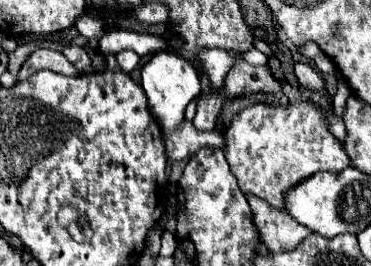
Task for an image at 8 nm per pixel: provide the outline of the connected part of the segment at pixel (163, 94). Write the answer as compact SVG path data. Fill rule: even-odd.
M156 53L142 67L142 89L146 91L150 111L162 129L176 129L184 117L186 105L202 91L198 71L178 53Z

